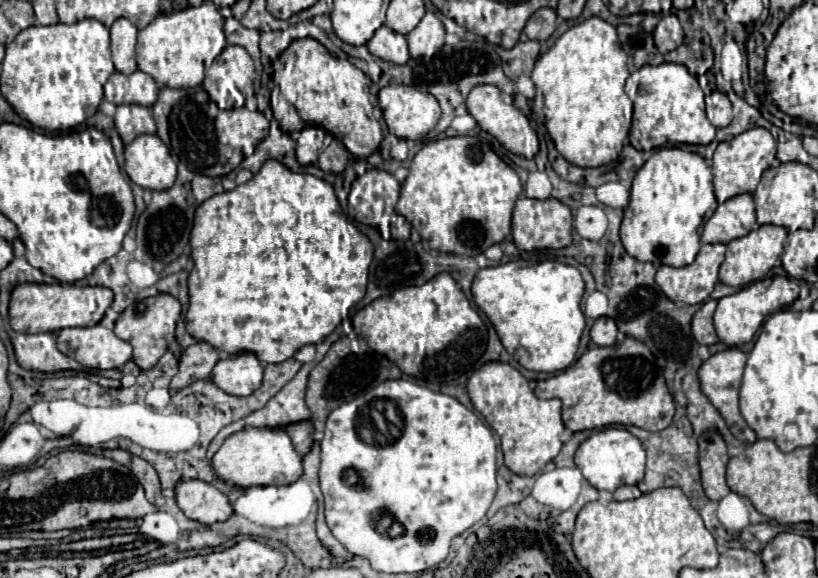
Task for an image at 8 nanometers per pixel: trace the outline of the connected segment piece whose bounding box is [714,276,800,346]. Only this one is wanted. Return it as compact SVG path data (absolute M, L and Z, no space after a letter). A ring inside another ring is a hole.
M774 276L774 278L756 280L748 286L744 286L742 290L738 290L736 294L720 298L716 312L714 312L714 328L716 328L718 338L728 346L742 346L742 344L750 342L754 338L756 330L762 326L762 322L770 314L788 308L798 298L799 291L800 286L797 280L786 278L786 276Z

